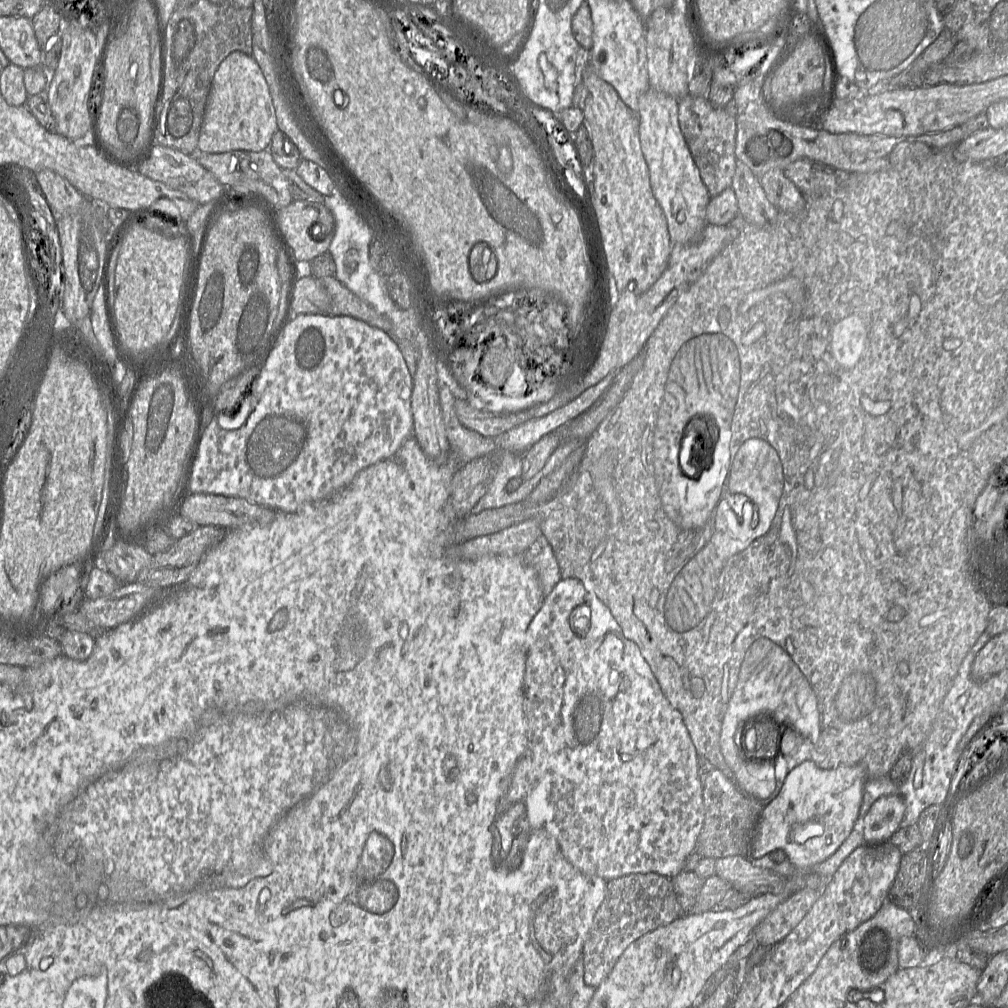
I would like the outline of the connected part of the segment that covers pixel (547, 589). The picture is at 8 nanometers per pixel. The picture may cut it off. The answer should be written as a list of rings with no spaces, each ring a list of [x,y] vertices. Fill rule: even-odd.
[[[541,534],[523,556],[526,563],[536,570],[542,592],[546,598],[562,579],[552,546]]]

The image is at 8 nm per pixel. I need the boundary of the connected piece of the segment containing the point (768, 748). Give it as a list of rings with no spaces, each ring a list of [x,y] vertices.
[[[767,714],[750,716],[741,732],[741,746],[745,757],[756,761],[771,760],[779,754],[783,735],[779,723]]]

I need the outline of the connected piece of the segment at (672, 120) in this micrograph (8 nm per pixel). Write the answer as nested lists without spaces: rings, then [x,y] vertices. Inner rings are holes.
[[[650,87],[638,100],[638,120],[640,144],[649,170],[650,185],[667,220],[672,245],[693,243],[707,225],[706,208],[711,195],[681,132],[678,100]]]

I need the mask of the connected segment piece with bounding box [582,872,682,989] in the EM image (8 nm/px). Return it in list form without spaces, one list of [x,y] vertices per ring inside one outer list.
[[[636,873],[607,882],[606,895],[598,908],[582,949],[584,982],[598,988],[616,962],[635,940],[664,926],[682,913],[672,881],[657,873]]]

